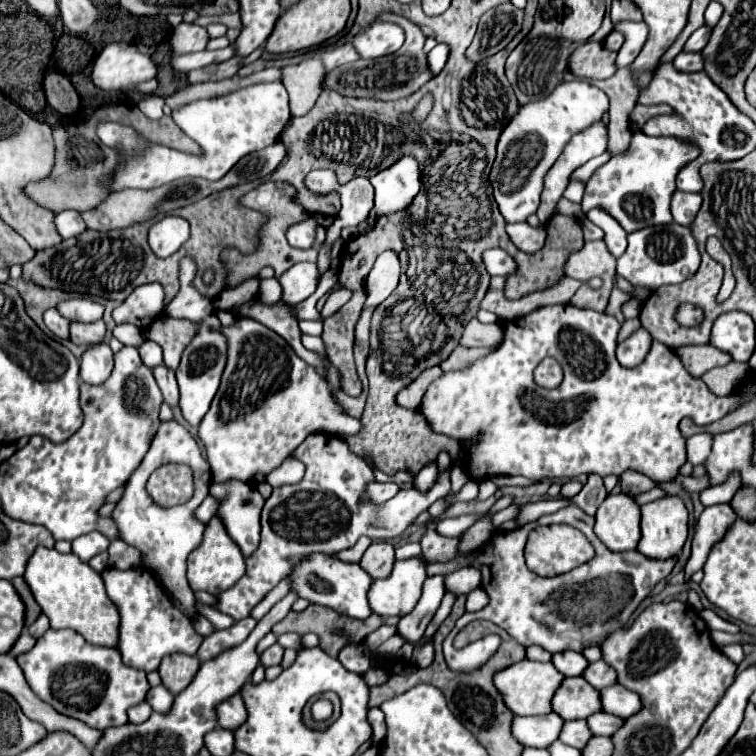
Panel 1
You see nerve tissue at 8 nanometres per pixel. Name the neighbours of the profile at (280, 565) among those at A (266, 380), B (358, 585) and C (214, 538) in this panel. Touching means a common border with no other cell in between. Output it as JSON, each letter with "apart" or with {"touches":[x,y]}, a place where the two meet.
{"A":{"touches":[300,443]},"B":{"touches":[306,555]},"C":{"touches":[238,579]}}

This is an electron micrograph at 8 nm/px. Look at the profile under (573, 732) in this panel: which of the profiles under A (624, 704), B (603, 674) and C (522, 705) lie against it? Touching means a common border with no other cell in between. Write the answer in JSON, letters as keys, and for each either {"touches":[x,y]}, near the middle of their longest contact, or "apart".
{"A":"apart","B":"apart","C":"apart"}

